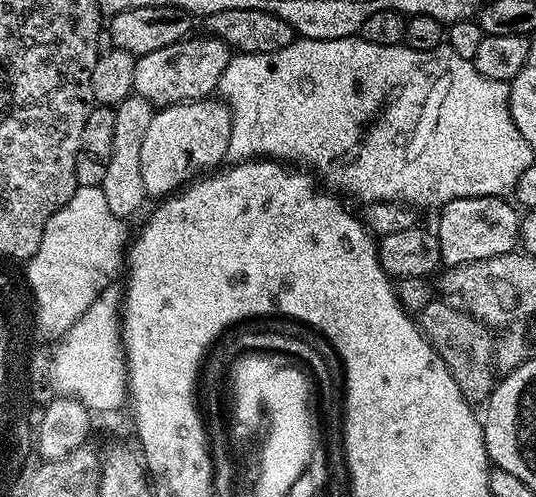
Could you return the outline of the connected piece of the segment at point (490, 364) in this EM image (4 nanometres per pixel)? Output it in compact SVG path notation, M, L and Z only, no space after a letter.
M433 300L416 314L418 329L430 341L434 353L440 356L440 360L444 360L448 372L452 372L452 380L456 380L466 401L471 404L485 403L496 385L495 335L491 327L478 318L473 318L461 305L450 300L442 301L446 302Z

